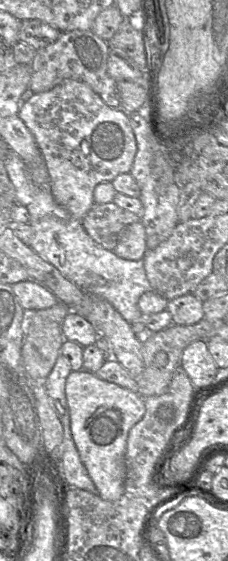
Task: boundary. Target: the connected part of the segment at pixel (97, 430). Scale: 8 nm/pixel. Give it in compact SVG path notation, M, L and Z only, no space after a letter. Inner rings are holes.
M87 370L71 371L65 394L69 408L71 434L80 459L106 501L116 501L125 494L125 454L130 429L145 414L144 397L115 383L100 379Z

